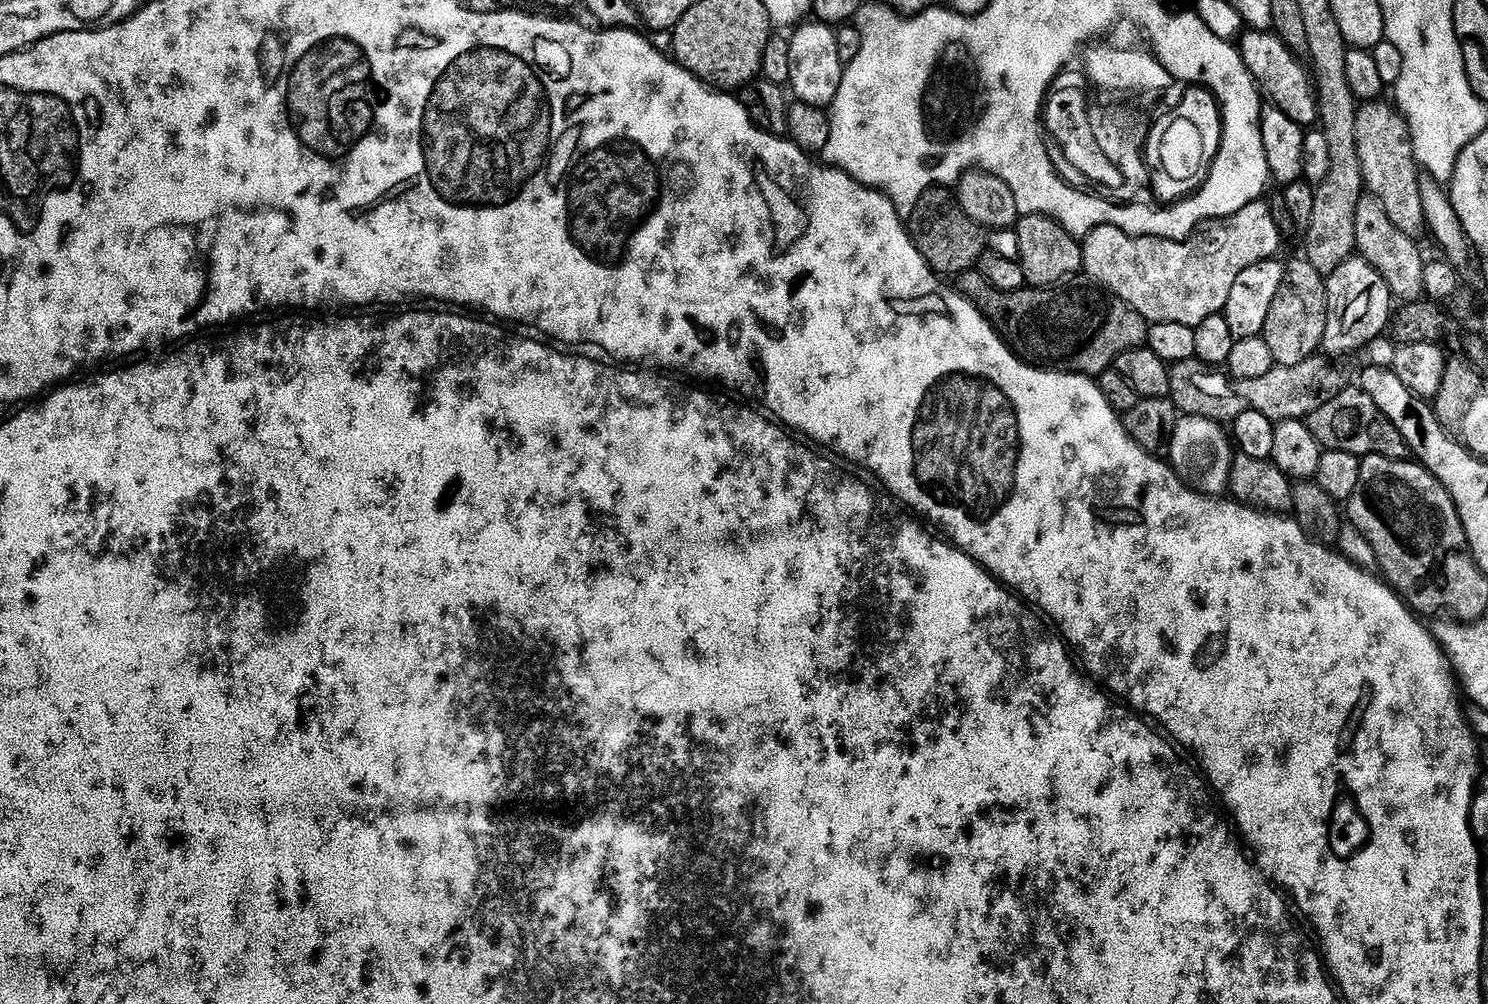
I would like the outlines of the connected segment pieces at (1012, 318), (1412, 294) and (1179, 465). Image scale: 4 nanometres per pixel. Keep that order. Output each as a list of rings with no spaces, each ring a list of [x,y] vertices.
[[[979,270],[964,272],[958,278],[958,284],[959,295],[972,301],[1016,357],[1050,372],[1076,372],[1079,376],[1098,378],[1109,371],[1116,359],[1126,354],[1126,350],[1143,348],[1148,342],[1149,321],[1144,320],[1142,314],[1135,312],[1126,302],[1111,294],[1105,295],[1100,290],[1087,292],[1084,288],[1072,288],[1069,292],[1060,292],[1064,290],[1025,286],[1017,292],[999,292],[990,286],[990,282],[986,282],[986,278],[982,278]]]
[[[1364,195],[1358,202],[1358,211],[1354,214],[1354,234],[1356,235],[1356,252],[1359,259],[1366,261],[1390,286],[1393,297],[1401,302],[1416,302],[1424,296],[1422,286],[1422,270],[1426,263],[1426,256],[1420,253],[1421,245],[1415,240],[1406,238],[1394,222],[1390,222],[1390,217],[1386,215],[1386,209],[1378,198]]]
[[[1181,415],[1176,421],[1176,429],[1170,441],[1172,460],[1170,467],[1187,487],[1201,496],[1213,498],[1223,497],[1229,491],[1229,480],[1232,474],[1234,459],[1234,444],[1229,433],[1220,429],[1217,421],[1208,419],[1207,416]]]

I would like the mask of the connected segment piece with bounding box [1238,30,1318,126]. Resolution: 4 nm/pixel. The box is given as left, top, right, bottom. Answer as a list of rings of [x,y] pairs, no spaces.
[[[1245,31],[1239,37],[1238,51],[1240,57],[1244,59],[1246,70],[1256,81],[1271,107],[1282,110],[1282,114],[1286,114],[1286,118],[1290,118],[1302,126],[1312,126],[1317,123],[1316,93],[1313,81],[1310,79],[1309,69],[1300,66],[1301,61],[1286,50],[1286,46],[1275,34],[1271,31]]]

